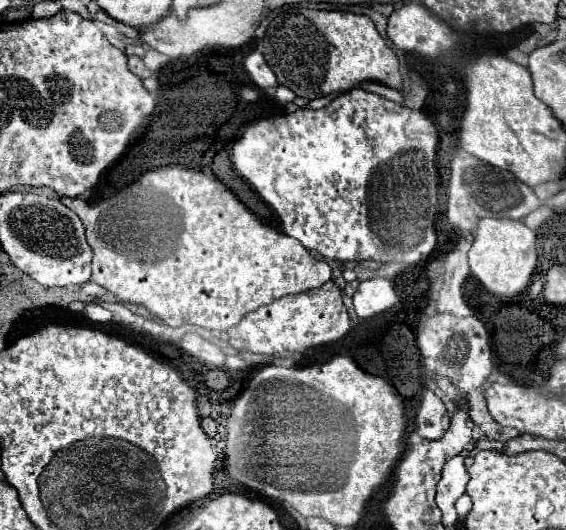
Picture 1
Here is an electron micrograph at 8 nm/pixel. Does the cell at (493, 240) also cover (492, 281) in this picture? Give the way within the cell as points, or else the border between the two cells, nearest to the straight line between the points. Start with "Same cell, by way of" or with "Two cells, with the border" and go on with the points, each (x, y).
Same cell, by way of (487, 260)

